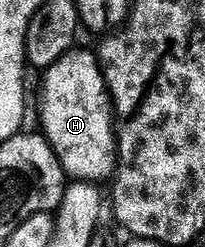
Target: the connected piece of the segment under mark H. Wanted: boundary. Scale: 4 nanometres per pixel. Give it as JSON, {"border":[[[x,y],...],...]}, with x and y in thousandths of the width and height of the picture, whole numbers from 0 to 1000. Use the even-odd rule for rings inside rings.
{"border":[[[395,190],[317,215],[259,271],[220,283],[205,328],[205,522],[229,571],[283,632],[327,721],[366,737],[498,741],[498,729],[551,721],[580,664],[576,579],[566,567],[566,462],[546,421],[537,356],[517,348],[517,308],[498,300],[498,255]]]}

